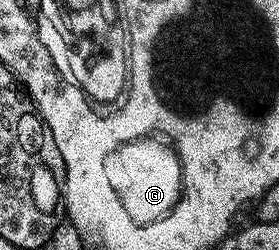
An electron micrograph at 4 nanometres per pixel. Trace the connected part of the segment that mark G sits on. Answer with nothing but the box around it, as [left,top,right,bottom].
[107,140,183,230]

